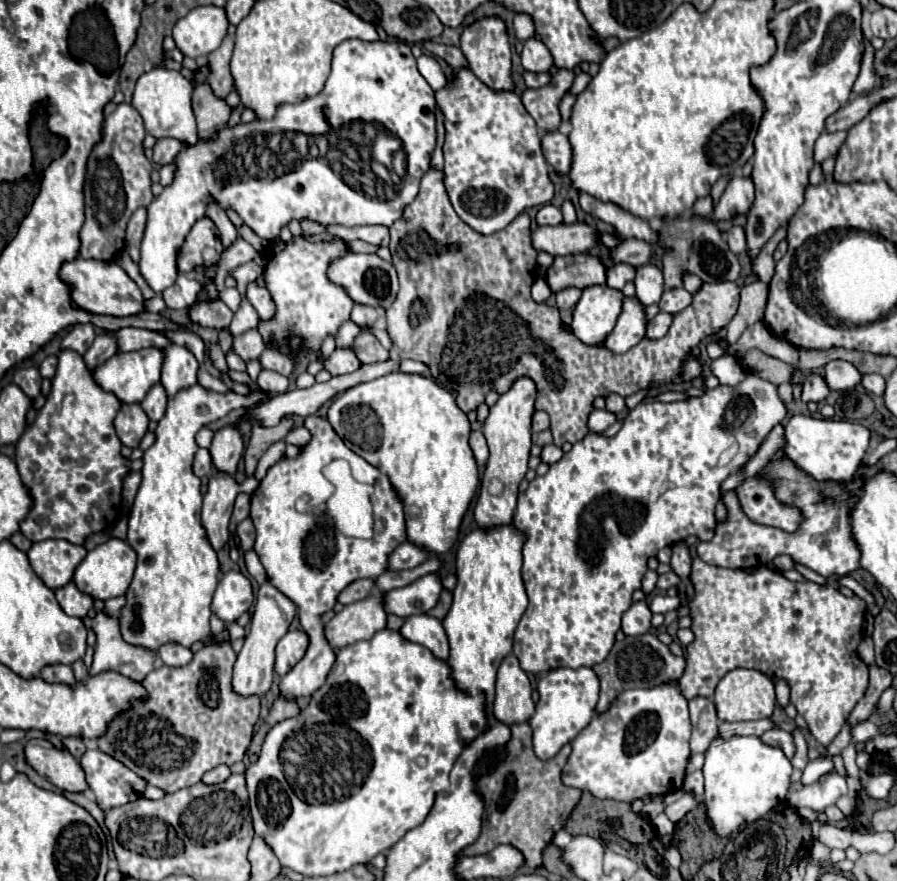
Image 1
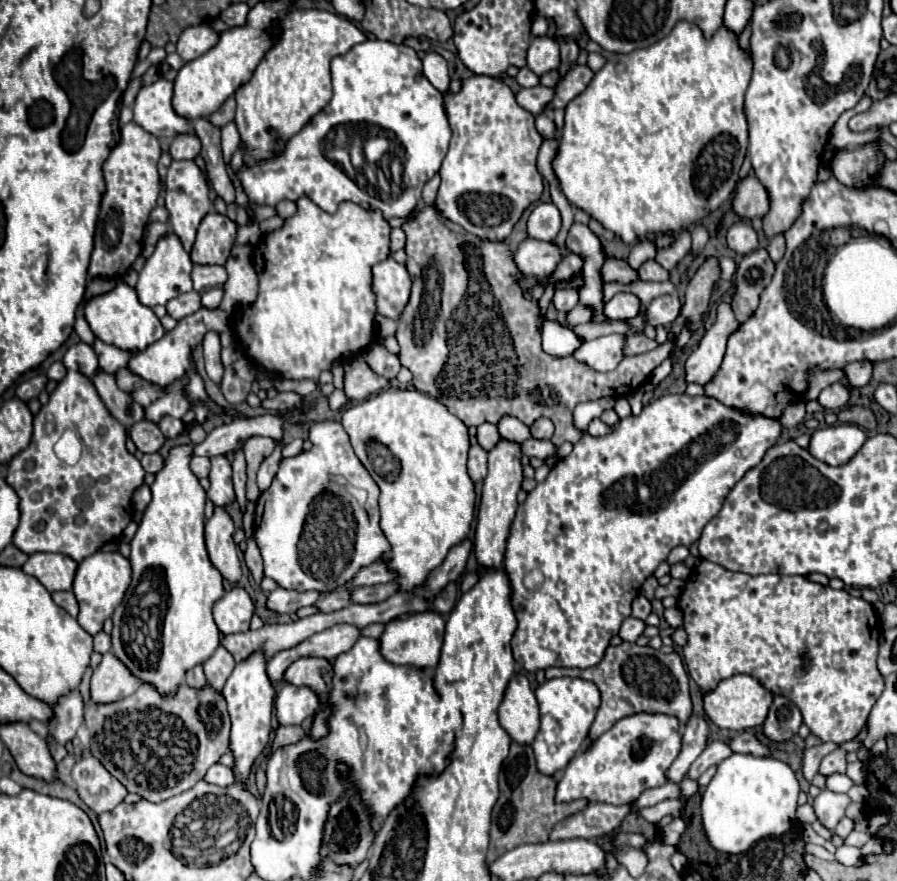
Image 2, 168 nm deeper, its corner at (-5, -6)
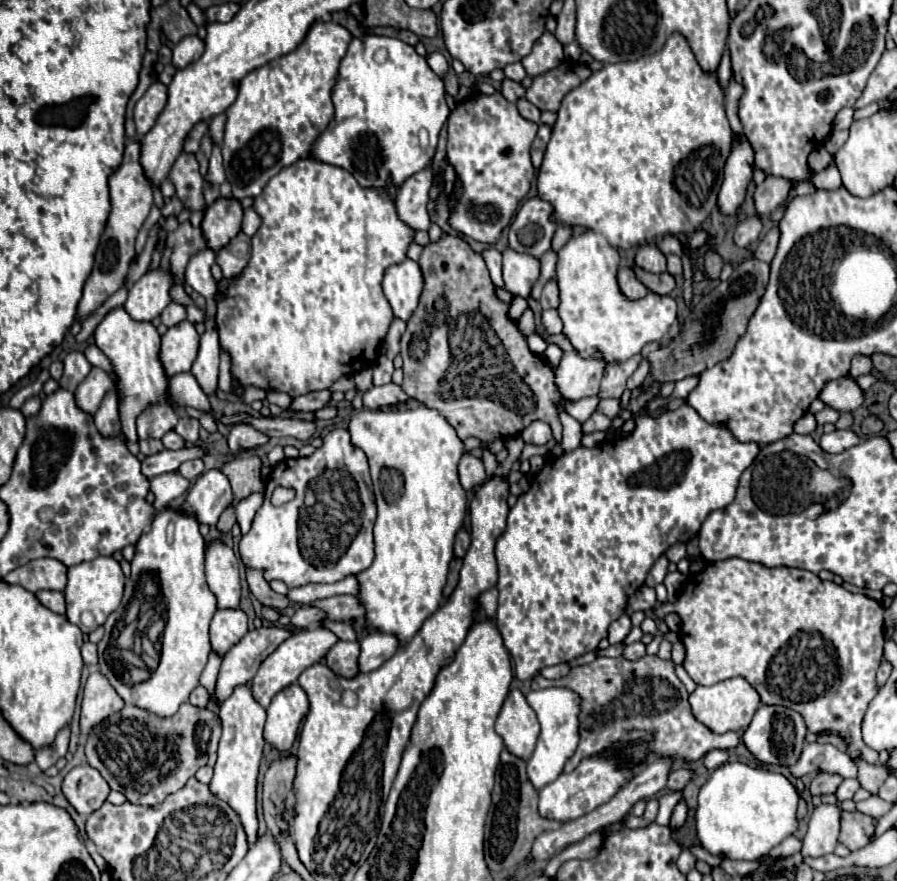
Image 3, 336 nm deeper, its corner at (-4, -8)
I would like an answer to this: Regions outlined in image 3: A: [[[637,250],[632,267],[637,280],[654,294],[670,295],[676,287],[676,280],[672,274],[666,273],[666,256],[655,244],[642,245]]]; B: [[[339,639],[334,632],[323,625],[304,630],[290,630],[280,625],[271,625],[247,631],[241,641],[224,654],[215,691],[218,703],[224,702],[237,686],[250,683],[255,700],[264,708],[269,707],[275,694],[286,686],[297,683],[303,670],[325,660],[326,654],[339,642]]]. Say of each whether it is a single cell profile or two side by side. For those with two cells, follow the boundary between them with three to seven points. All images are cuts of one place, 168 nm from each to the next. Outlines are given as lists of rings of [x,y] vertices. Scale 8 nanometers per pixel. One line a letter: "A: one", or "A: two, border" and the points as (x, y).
A: two, border (635, 265), (653, 273), (665, 273)
B: two, border (295, 630), (260, 664), (250, 682)

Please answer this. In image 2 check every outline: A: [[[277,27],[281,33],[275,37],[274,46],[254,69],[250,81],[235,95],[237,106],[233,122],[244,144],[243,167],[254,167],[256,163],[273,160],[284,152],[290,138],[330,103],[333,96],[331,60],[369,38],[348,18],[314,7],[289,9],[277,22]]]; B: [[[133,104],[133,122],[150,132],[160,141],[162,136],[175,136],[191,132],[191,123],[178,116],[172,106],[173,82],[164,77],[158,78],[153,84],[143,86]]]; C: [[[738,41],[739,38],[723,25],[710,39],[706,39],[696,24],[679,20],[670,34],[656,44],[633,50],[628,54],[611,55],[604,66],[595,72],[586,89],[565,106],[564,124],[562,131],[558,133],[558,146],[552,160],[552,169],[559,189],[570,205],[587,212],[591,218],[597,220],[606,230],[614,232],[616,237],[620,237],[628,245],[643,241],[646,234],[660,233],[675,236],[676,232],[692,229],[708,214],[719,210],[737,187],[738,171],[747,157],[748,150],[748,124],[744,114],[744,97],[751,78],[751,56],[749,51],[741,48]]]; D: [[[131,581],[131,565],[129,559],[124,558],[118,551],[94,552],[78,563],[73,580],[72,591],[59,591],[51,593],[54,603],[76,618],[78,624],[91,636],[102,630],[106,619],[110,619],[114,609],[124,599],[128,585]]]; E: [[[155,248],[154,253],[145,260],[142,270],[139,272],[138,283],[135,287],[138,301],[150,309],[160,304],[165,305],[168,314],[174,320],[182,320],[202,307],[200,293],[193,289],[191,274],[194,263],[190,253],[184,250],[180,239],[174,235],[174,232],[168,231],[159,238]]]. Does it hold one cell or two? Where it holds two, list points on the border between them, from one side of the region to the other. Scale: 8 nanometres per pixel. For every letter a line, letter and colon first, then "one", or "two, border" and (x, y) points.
A: one
B: one
C: one
D: two, border (72, 590), (78, 607), (76, 617)
E: two, border (193, 289), (176, 295), (165, 305)

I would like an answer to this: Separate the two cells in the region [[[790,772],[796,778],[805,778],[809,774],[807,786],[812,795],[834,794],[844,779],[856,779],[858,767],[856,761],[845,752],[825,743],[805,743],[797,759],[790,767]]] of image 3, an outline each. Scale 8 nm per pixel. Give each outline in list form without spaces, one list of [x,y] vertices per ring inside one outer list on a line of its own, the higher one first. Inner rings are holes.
[[[805,743],[797,759],[797,763],[790,767],[790,772],[796,778],[805,778],[825,771],[825,773],[840,774],[843,779],[856,779],[858,767],[856,761],[845,752],[825,743]]]
[[[822,771],[811,776],[810,780],[813,780],[813,782],[808,782],[807,786],[812,795],[826,795],[834,794],[844,779],[840,774],[825,773],[825,771]]]

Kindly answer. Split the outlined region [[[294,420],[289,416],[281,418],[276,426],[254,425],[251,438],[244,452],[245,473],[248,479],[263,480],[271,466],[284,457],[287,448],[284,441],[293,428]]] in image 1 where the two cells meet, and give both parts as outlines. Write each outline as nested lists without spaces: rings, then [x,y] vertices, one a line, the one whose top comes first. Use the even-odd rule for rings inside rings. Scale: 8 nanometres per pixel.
[[[289,416],[281,418],[276,426],[267,427],[254,425],[252,428],[251,438],[246,445],[244,452],[245,473],[248,479],[254,477],[256,466],[267,452],[268,448],[280,440],[284,440],[287,433],[293,428],[294,420]]]
[[[280,440],[280,442],[276,442],[276,444],[270,446],[267,452],[263,454],[263,457],[260,458],[253,478],[257,481],[263,480],[263,478],[267,475],[269,468],[274,466],[277,462],[279,462],[279,460],[281,460],[281,458],[284,457],[287,445],[288,444],[286,444],[284,440]]]

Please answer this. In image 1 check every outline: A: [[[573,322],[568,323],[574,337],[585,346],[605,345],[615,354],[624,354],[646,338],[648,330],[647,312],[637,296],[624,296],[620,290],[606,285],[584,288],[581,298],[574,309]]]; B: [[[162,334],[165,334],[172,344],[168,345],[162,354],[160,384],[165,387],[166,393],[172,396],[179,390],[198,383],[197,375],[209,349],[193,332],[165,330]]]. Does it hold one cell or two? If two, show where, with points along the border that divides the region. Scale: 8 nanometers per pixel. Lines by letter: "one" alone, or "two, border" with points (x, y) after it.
A: two, border (624, 296), (621, 299), (620, 312), (616, 317), (611, 332), (604, 340), (604, 344)
B: two, border (172, 343), (183, 345), (201, 364)

